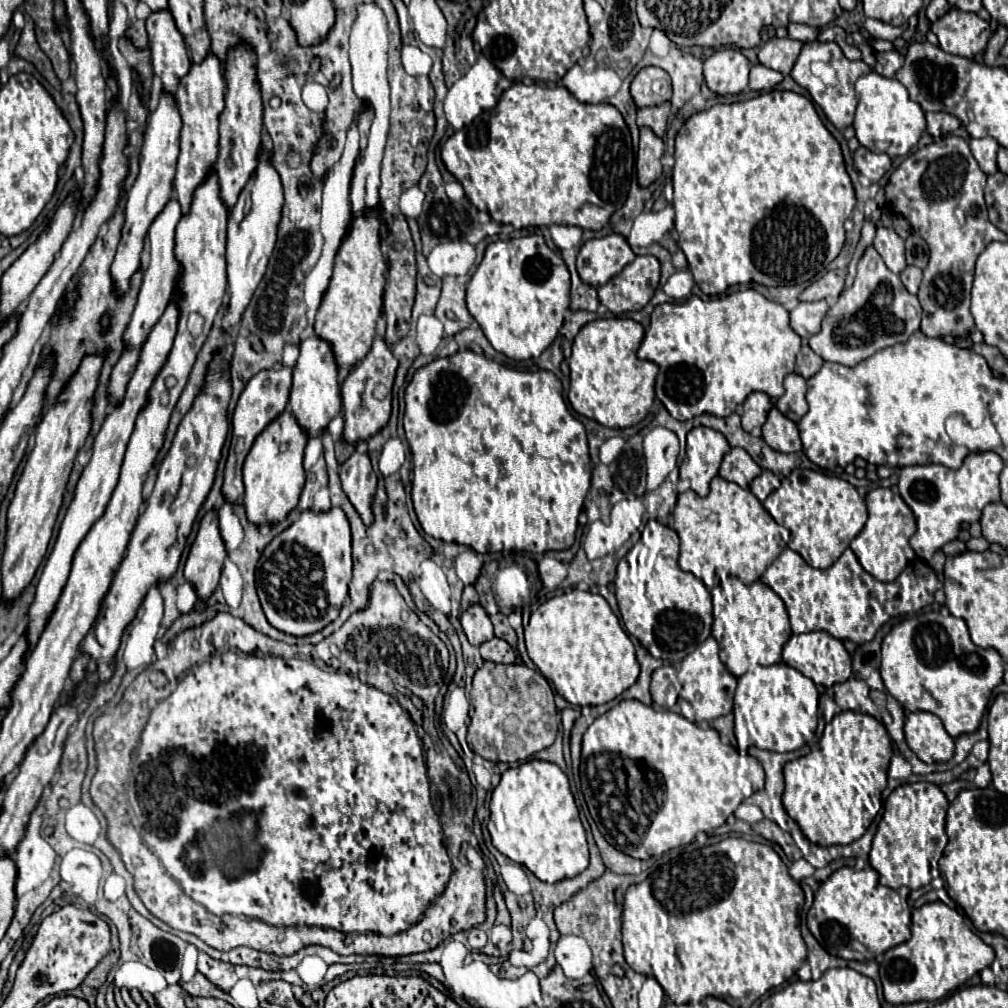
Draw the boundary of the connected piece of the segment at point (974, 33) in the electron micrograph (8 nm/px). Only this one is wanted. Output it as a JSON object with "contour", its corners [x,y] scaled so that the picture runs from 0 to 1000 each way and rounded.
{"contour":[[[942,9],[937,17],[925,23],[925,33],[931,37],[937,53],[956,57],[974,53],[984,37],[984,29],[976,19],[968,13],[956,13],[952,9]]]}

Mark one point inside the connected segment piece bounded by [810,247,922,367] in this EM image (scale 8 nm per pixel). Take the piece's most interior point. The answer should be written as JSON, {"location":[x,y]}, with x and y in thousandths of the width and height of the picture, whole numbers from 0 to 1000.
{"location":[846,326]}

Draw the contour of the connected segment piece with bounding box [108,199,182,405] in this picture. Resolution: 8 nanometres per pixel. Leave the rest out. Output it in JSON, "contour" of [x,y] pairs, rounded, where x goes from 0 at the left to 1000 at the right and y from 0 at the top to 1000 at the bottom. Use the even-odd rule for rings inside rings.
{"contour":[[[169,197],[167,203],[163,205],[163,209],[153,217],[153,221],[147,229],[149,263],[143,271],[131,316],[123,328],[123,348],[111,366],[109,382],[107,382],[107,394],[111,396],[113,402],[119,402],[119,396],[123,396],[127,376],[131,374],[131,368],[135,366],[135,360],[139,356],[139,344],[143,344],[143,336],[147,336],[147,328],[151,328],[151,324],[155,322],[155,316],[159,316],[159,313],[163,311],[163,305],[167,303],[167,297],[173,289],[173,279],[175,279],[175,271],[177,271],[177,261],[173,257],[173,229],[175,229],[175,223],[179,221],[179,217],[181,217],[181,209],[179,209],[177,199]]]}

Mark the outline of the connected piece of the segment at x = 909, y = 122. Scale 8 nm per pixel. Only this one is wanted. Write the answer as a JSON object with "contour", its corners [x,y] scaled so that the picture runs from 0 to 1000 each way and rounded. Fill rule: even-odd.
{"contour":[[[863,70],[849,80],[849,114],[847,114],[847,130],[849,138],[855,146],[867,152],[879,152],[883,156],[897,156],[915,136],[919,128],[919,118],[911,102],[903,100],[899,86],[889,78],[879,78]]]}

